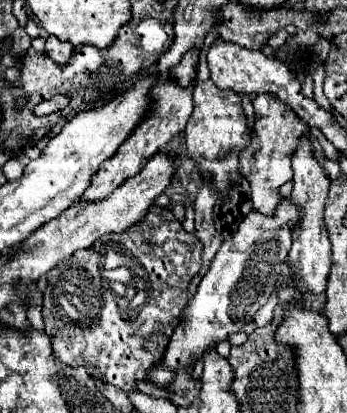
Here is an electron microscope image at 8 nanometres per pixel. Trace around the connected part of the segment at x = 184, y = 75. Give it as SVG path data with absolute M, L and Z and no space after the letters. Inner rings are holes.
M188 51L186 57L182 57L180 65L176 69L172 69L172 77L180 85L190 85L190 81L196 77L196 65L198 65L198 53Z

